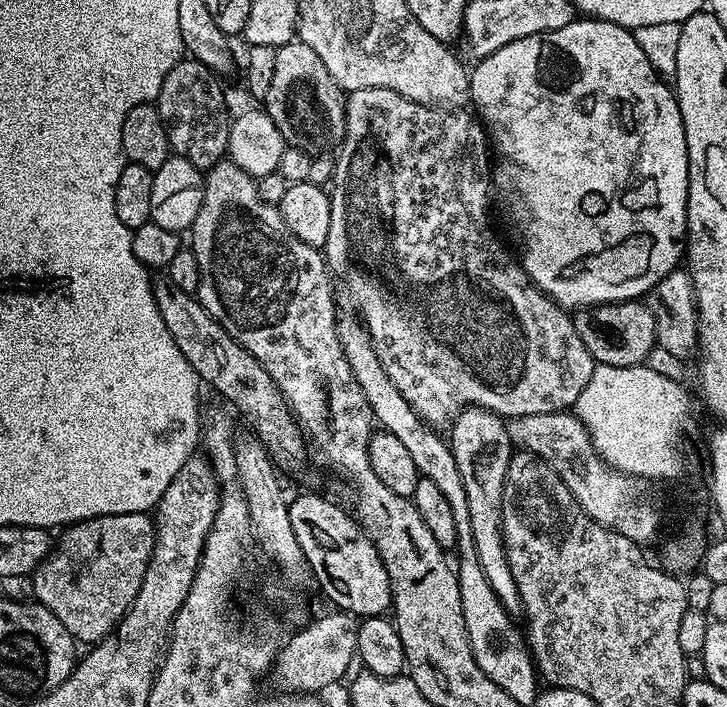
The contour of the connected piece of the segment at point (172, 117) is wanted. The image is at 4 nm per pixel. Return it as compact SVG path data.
M182 58L166 74L162 90L155 100L162 122L166 126L168 147L196 168L207 170L225 159L228 150L230 115L224 92L220 89L217 73L197 60Z

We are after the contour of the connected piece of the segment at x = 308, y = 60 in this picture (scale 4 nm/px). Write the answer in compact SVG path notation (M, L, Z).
M298 38L276 49L274 79L262 108L274 126L278 126L287 147L317 154L323 148L335 149L344 139L346 93L330 78L330 70L322 66L322 58Z

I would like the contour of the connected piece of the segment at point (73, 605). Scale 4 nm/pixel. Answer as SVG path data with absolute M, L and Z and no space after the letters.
M148 512L99 516L81 524L69 524L55 537L54 547L30 576L35 603L46 606L46 610L66 626L73 640L84 646L95 646L115 633L117 624L131 608L144 581L155 545L156 525Z

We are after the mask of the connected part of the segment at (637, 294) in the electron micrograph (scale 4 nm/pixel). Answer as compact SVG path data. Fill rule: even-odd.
M573 18L566 26L562 26L558 30L550 30L542 34L518 38L518 42L510 42L510 46L502 46L502 50L494 50L494 54L479 57L475 63L476 69L473 67L470 72L470 104L481 125L486 129L490 148L494 153L494 163L490 168L490 184L494 189L495 199L497 196L500 199L501 206L504 207L505 218L512 223L512 228L516 231L517 238L520 239L518 263L524 269L525 274L528 275L529 281L536 289L546 293L553 302L559 304L565 310L583 310L595 308L598 304L618 304L626 300L640 300L647 297L656 284L662 282L662 278L666 278L672 272L677 271L679 264L676 263L679 260L681 263L686 256L686 237L688 234L688 151L686 150L684 123L682 122L680 107L676 101L675 91L665 83L659 73L656 72L654 66L650 64L649 58L646 58L641 46L635 41L633 33L629 29L618 26L609 20Z

